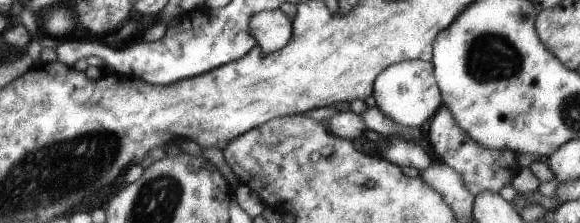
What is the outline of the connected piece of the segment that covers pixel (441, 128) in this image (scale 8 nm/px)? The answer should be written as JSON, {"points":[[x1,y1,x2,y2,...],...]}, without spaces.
{"points":[[447,105,442,106,436,112,430,125,427,141,433,148,433,153,438,160,448,164,464,177,465,184,473,196,481,195,483,191,499,193,505,185,511,184,519,174,521,165,517,161,518,154,515,151,488,149,477,143,475,139,470,139,469,135,456,123,456,119]]}

